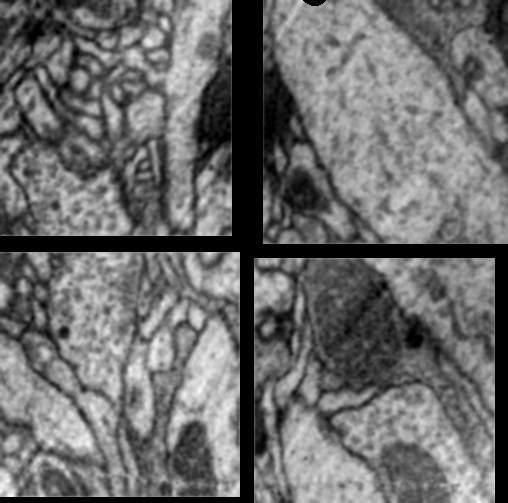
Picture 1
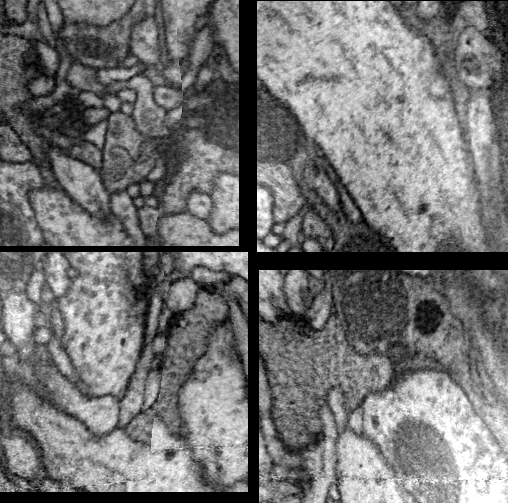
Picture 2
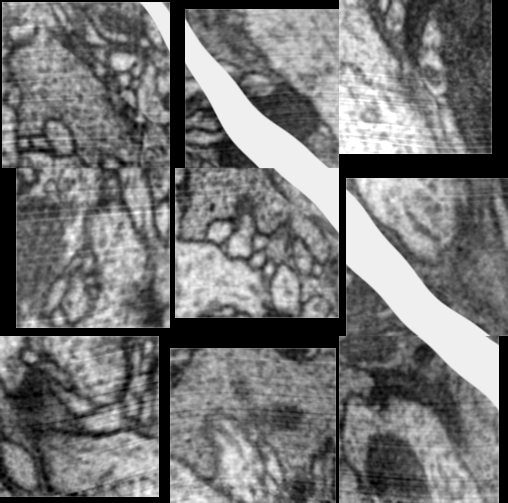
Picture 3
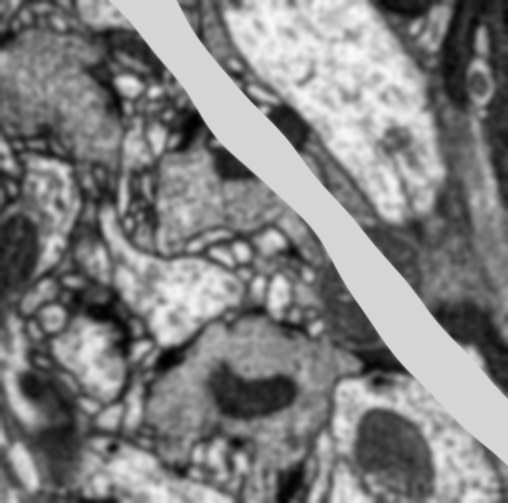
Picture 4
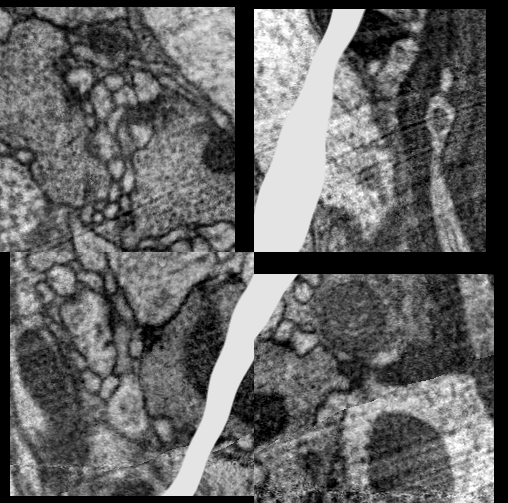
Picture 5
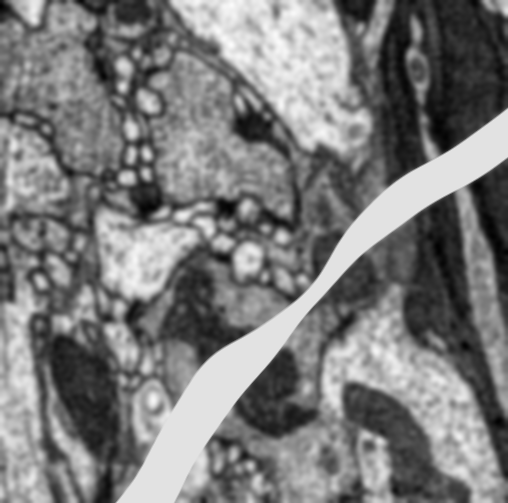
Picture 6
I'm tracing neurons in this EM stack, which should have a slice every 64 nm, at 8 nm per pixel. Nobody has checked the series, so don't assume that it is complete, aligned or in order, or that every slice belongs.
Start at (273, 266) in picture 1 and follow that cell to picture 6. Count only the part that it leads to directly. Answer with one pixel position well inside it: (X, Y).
(248, 260)

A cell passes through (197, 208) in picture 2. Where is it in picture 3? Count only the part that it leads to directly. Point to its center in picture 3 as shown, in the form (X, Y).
(218, 232)

